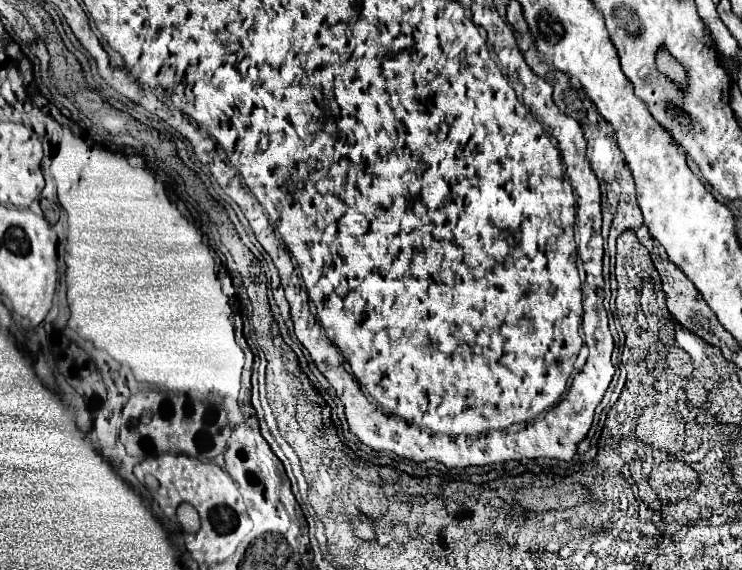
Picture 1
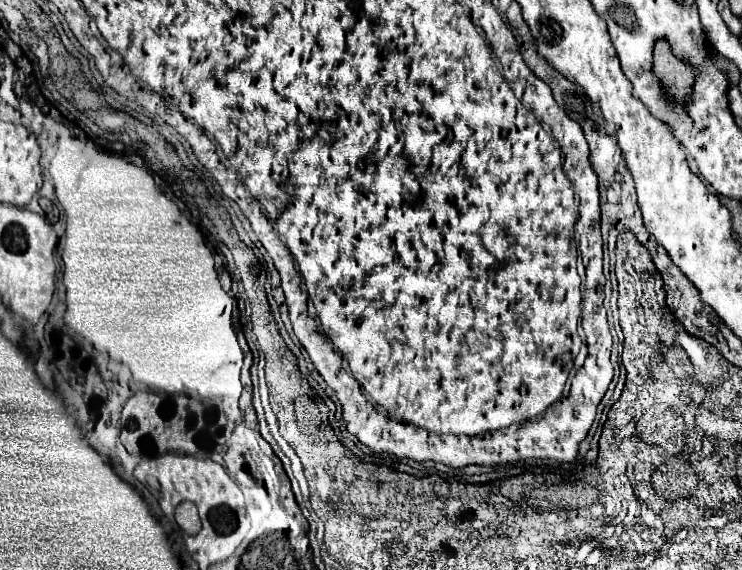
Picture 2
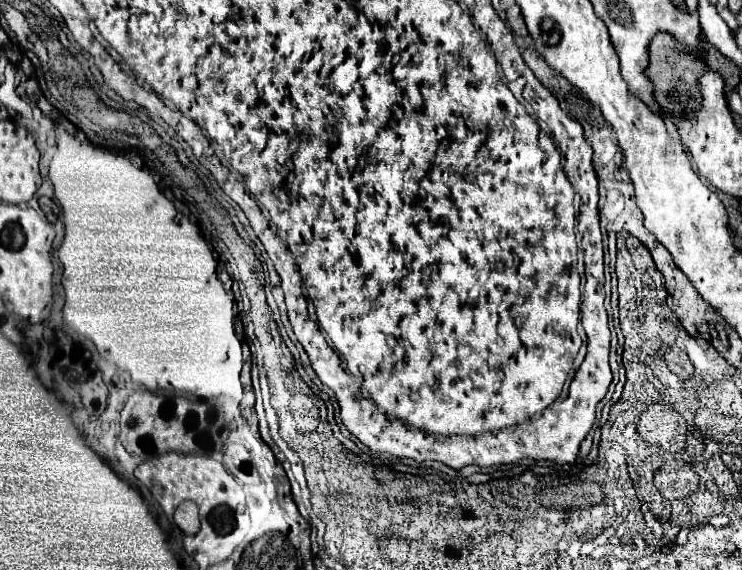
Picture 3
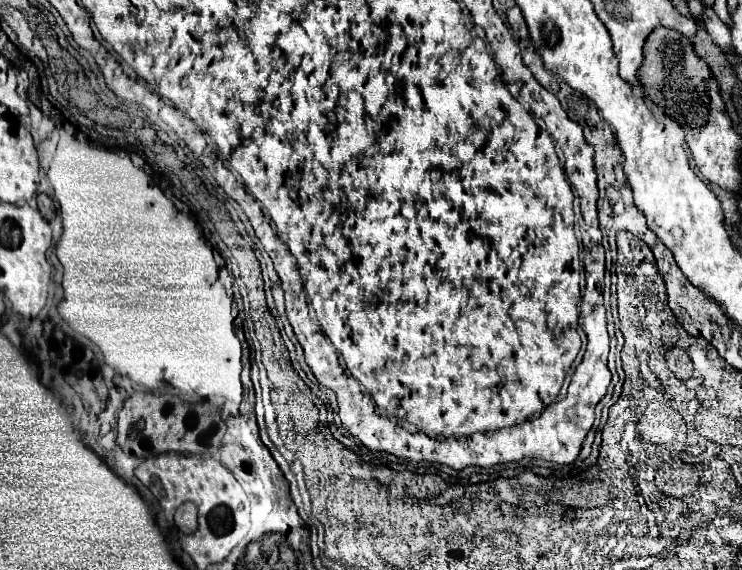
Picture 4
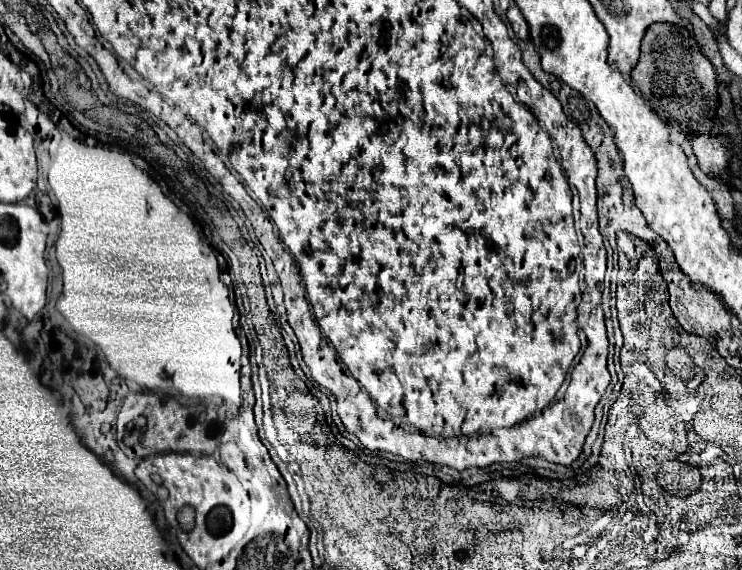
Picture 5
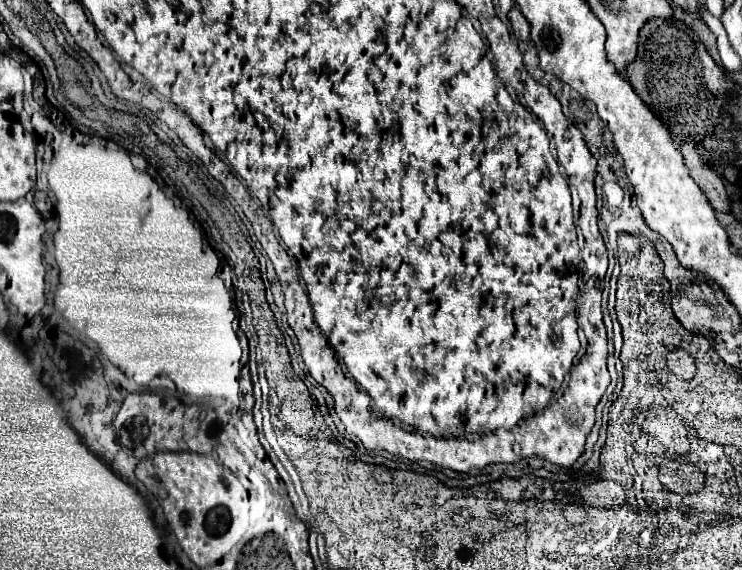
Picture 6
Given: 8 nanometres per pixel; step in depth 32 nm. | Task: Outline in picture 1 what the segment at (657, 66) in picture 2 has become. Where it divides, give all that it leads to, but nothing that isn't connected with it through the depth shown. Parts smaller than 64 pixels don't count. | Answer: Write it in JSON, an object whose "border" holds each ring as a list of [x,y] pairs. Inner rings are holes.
{"border":[[[664,50],[658,52],[658,56],[656,56],[656,66],[658,66],[658,72],[666,74],[668,78],[672,78],[672,80],[676,80],[676,82],[682,82],[684,76],[686,76],[684,68],[682,68],[668,52],[664,52]]]}

